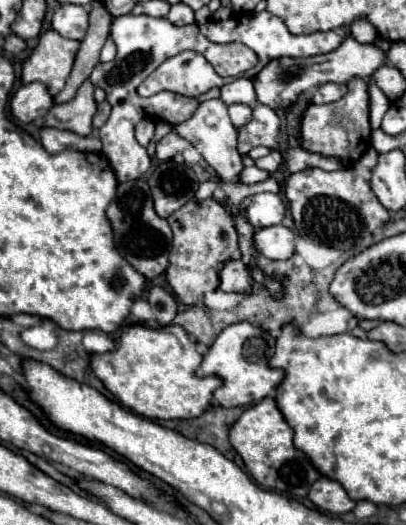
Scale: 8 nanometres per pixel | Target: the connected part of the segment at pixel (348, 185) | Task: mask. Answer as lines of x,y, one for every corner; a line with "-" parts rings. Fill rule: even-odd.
370,149
354,163
354,179
350,167
342,167
340,171
304,169
286,177
284,197
300,237
352,253
360,253
374,243
374,231
388,221
388,211
380,205
370,189
370,175
376,165
376,155
376,149

